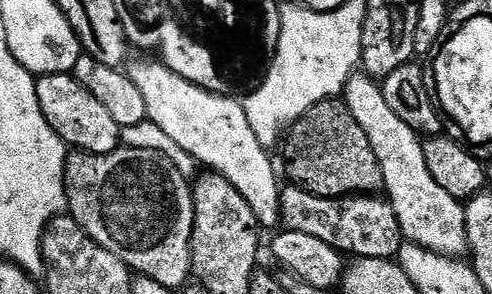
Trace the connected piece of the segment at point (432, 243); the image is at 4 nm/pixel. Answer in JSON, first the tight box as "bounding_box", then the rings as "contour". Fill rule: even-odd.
{"bounding_box":[341,70,468,257],"contour":[[[362,70],[351,75],[341,99],[365,132],[376,155],[386,199],[391,201],[404,237],[441,256],[462,257],[468,251],[464,205],[433,182],[433,174],[429,174],[429,166],[425,166],[425,150],[419,133],[393,114],[389,102],[385,102],[382,87]]]}

